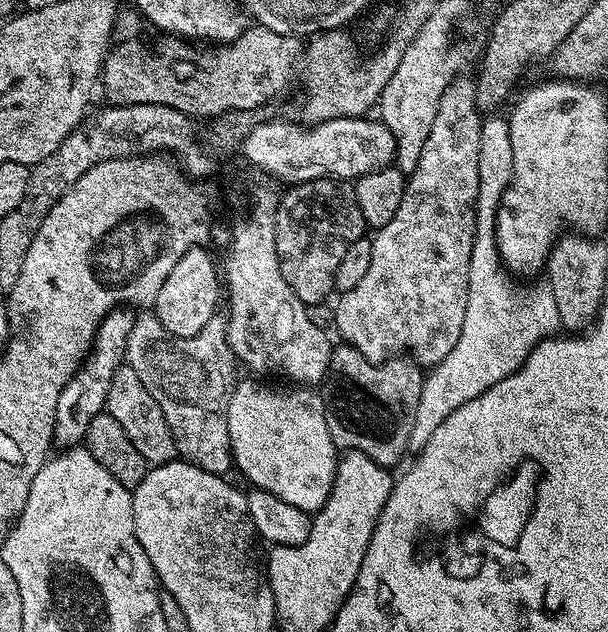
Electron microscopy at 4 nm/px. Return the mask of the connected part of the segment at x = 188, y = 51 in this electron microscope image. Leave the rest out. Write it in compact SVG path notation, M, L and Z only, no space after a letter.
M257 25L247 26L246 32L240 37L236 37L232 42L225 45L198 45L195 46L193 42L187 41L182 37L158 37L154 43L154 48L151 51L145 51L144 48L138 44L138 41L126 41L122 44L123 47L115 46L113 50L106 56L106 61L102 65L102 74L100 76L100 87L101 90L106 90L106 95L111 104L123 107L124 105L132 105L133 103L147 103L148 105L168 105L172 109L180 109L191 117L197 117L199 120L206 119L205 121L213 120L215 117L225 115L227 113L233 113L235 111L244 111L247 113L253 113L257 107L262 107L265 103L273 101L277 95L282 95L286 91L286 86L290 83L290 78L295 78L296 68L299 59L302 57L302 50L304 43L299 36L296 35L285 35L284 33L272 33L272 29L267 27L260 27Z

